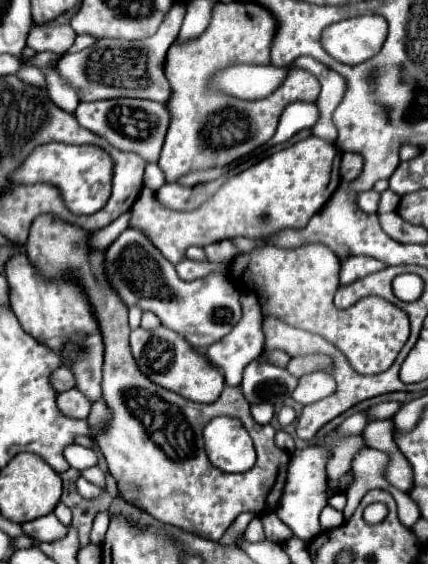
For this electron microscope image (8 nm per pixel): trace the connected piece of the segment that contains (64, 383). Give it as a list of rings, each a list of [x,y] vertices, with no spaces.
[[[65,366],[57,368],[57,370],[49,376],[49,382],[51,382],[51,386],[55,388],[55,392],[65,392],[65,390],[71,390],[71,388],[75,386],[75,378],[71,376],[69,368],[65,368]]]

